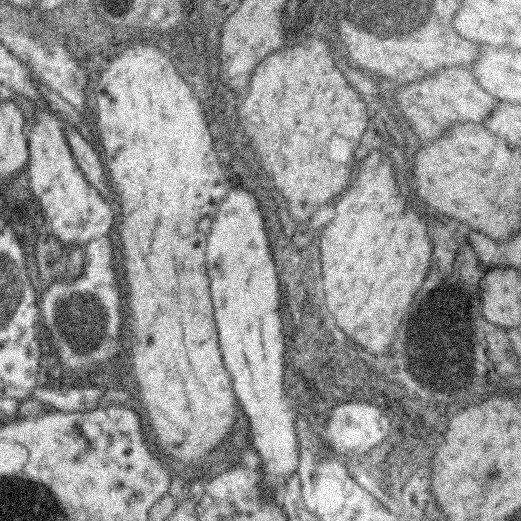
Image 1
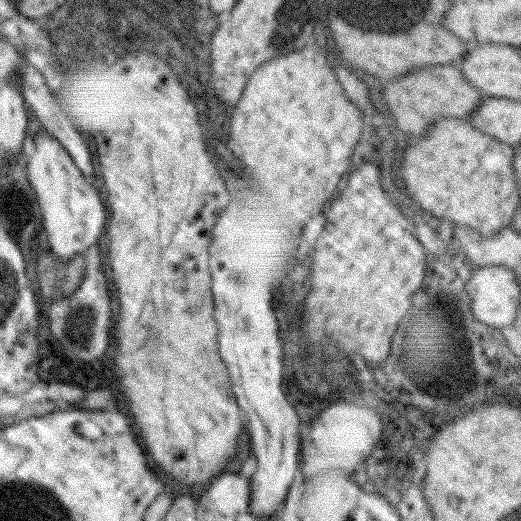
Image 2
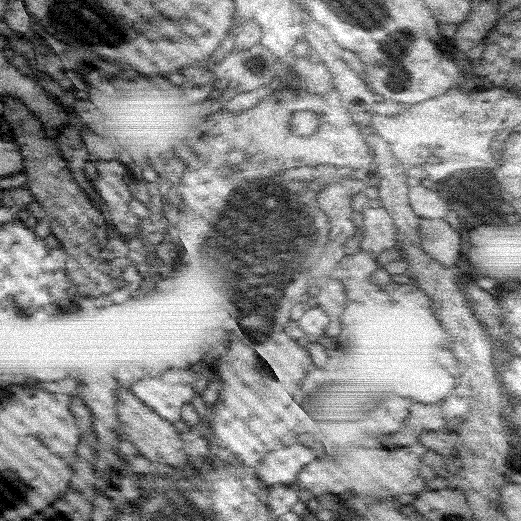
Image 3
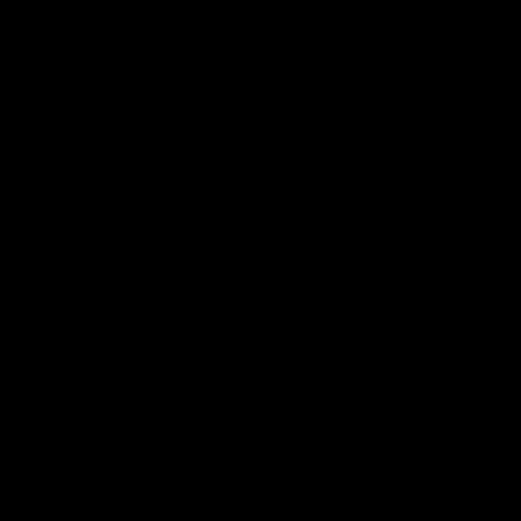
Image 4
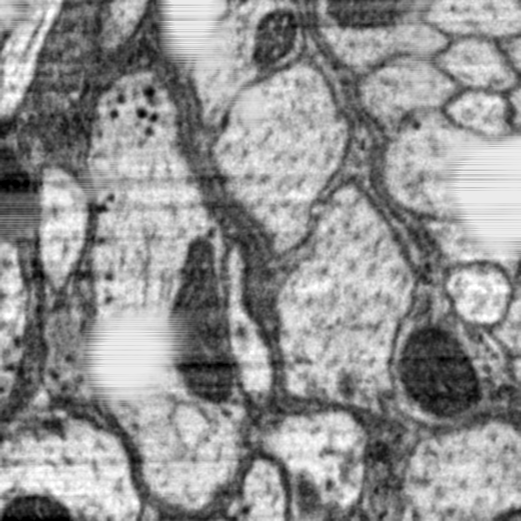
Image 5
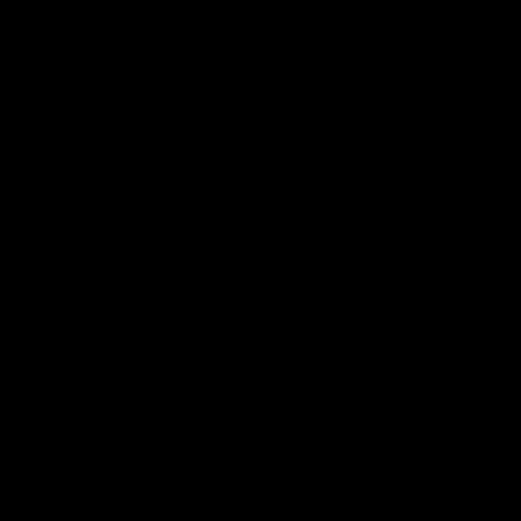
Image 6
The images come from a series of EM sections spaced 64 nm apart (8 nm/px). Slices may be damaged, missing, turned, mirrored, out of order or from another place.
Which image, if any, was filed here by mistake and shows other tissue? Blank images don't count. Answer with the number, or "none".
3

